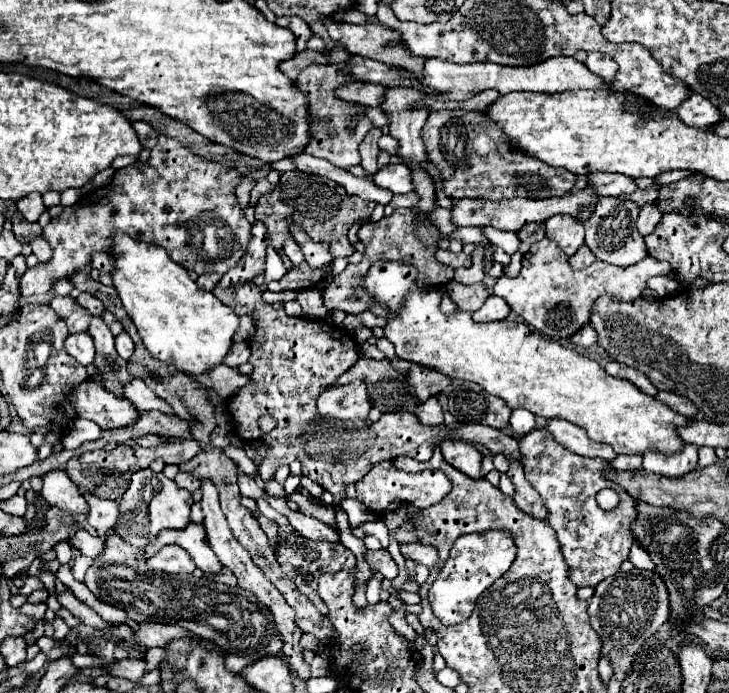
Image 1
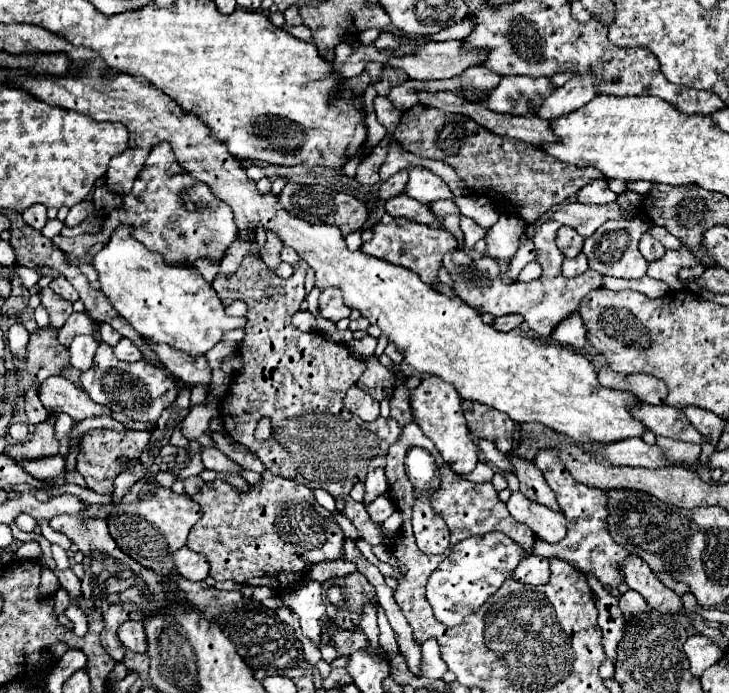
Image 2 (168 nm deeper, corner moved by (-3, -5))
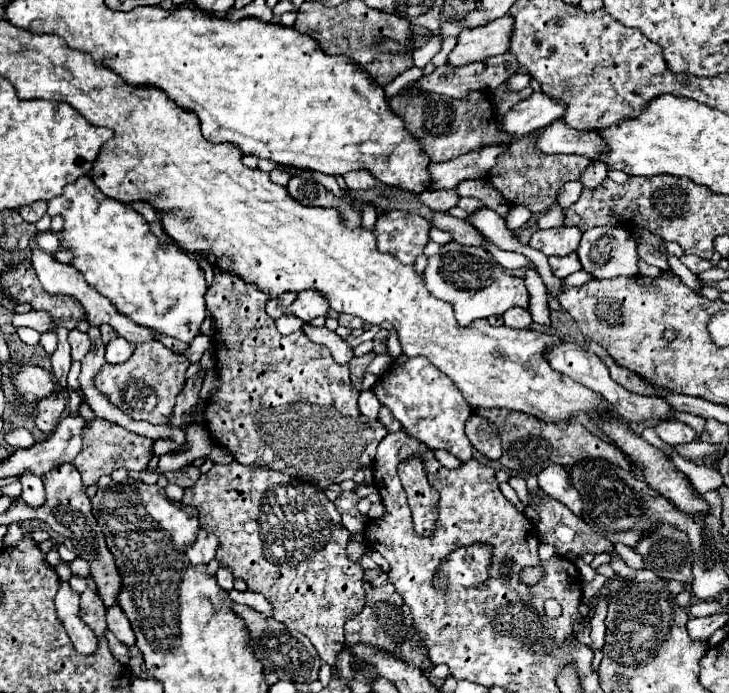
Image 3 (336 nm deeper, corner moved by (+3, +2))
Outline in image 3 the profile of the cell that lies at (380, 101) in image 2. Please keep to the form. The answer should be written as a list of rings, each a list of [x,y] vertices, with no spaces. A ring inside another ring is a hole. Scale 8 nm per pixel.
[[[480,178],[480,180],[466,180],[466,182],[460,182],[456,186],[458,194],[460,196],[474,196],[474,198],[480,198],[486,208],[494,210],[498,216],[506,218],[508,210],[510,210],[510,204],[506,200],[502,200],[502,194],[492,186],[488,184],[486,178]]]

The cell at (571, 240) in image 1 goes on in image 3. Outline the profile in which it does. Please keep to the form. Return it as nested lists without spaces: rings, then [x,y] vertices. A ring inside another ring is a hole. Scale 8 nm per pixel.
[[[558,226],[550,230],[538,230],[530,238],[530,246],[544,252],[546,256],[568,256],[580,244],[582,232],[578,228]]]

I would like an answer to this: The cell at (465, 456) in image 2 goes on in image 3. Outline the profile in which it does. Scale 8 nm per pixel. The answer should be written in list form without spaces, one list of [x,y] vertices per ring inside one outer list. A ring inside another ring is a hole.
[[[424,356],[408,358],[404,364],[390,364],[388,368],[390,370],[380,374],[372,390],[380,404],[390,410],[394,420],[402,424],[402,430],[432,450],[446,450],[460,462],[468,462],[472,458],[472,444],[464,434],[464,424],[472,414],[472,408],[462,394],[458,394],[452,380],[448,380],[448,376],[434,368]]]

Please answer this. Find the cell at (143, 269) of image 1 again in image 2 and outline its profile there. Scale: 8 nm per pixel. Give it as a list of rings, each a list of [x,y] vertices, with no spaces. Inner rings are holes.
[[[120,227],[110,237],[108,245],[104,245],[104,249],[94,255],[92,265],[94,265],[94,269],[100,275],[102,291],[106,293],[110,303],[116,307],[116,311],[142,337],[146,337],[146,339],[150,339],[154,343],[168,343],[170,347],[174,347],[178,351],[184,351],[184,353],[188,353],[192,357],[200,357],[208,349],[212,349],[224,337],[224,333],[246,325],[244,317],[230,317],[230,315],[226,315],[224,305],[220,303],[216,291],[212,291],[212,285],[206,283],[204,277],[198,271],[164,263],[164,259],[158,253],[148,251],[140,241],[136,241],[130,235],[128,227]]]

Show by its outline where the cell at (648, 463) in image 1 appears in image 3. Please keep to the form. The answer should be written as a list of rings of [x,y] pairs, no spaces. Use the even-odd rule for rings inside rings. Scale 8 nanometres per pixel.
[[[670,418],[670,420],[660,420],[660,422],[654,426],[654,430],[656,430],[656,434],[658,434],[664,442],[668,442],[668,444],[688,444],[688,442],[696,440],[696,432],[694,432],[690,426],[678,422],[678,420],[674,420],[674,418]]]

